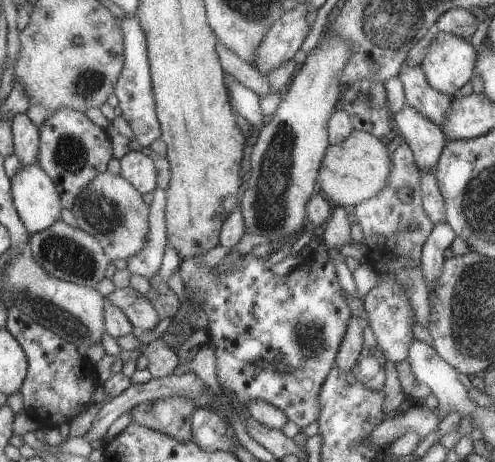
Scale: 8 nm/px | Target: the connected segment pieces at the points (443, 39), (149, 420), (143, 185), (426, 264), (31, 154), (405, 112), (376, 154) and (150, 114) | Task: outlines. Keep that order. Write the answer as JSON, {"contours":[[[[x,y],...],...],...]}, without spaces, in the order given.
{"contours":[[[[439,30],[421,67],[440,96],[454,95],[476,74],[476,62],[477,50],[470,39]]],[[[164,397],[133,406],[131,422],[188,442],[193,440],[191,418],[196,409],[187,397]]],[[[130,151],[121,159],[121,175],[140,194],[153,192],[157,187],[157,170],[154,161],[142,151]]],[[[446,222],[434,225],[428,240],[424,243],[421,252],[421,267],[425,283],[430,293],[435,291],[435,285],[439,284],[439,274],[443,272],[445,263],[444,252],[450,248],[457,234]]],[[[26,113],[14,115],[12,132],[15,152],[22,164],[29,165],[37,160],[40,137],[39,127],[30,120]]],[[[409,105],[394,117],[394,127],[413,150],[421,172],[434,173],[448,141],[443,130]]],[[[353,129],[341,143],[327,148],[317,176],[318,190],[334,206],[356,206],[359,202],[372,198],[386,186],[392,164],[388,152],[390,153],[387,141]]],[[[135,16],[118,19],[118,26],[122,29],[125,42],[125,63],[115,86],[115,94],[119,98],[119,107],[123,112],[123,118],[130,125],[137,141],[145,148],[149,147],[156,139],[161,138],[161,124],[156,114],[146,37]]]]}

